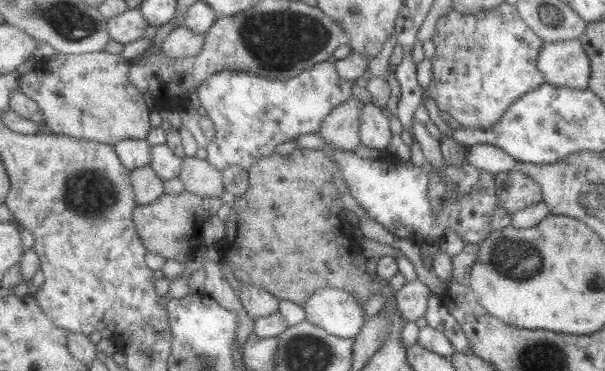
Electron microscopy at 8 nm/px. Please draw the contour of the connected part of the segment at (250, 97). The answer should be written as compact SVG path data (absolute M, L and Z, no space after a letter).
M324 61L302 71L297 77L286 81L268 79L250 71L222 71L205 79L199 89L201 107L213 122L216 136L207 148L207 162L218 171L224 171L230 165L240 165L249 170L253 163L262 157L272 155L278 146L288 141L295 141L298 136L318 134L324 118L338 105L351 99L353 80L342 78L336 71L335 63Z

